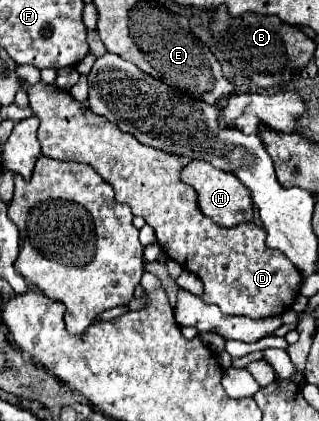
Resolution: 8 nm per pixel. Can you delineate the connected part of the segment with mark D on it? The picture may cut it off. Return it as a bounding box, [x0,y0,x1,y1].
[19,79,303,319]

